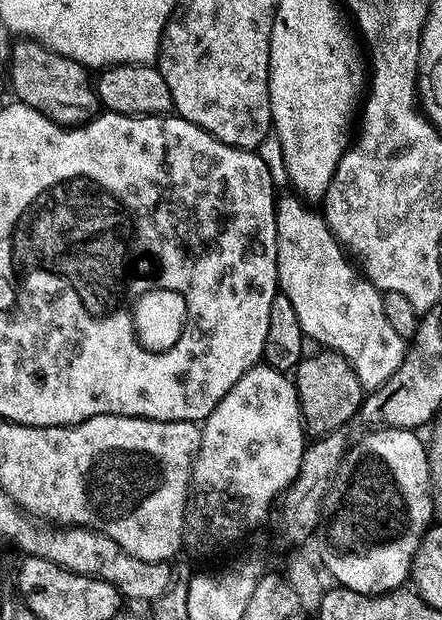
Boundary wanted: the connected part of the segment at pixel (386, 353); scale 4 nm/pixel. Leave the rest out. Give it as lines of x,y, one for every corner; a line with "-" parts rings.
280,197
275,204
279,237
279,289
289,300
289,304
293,304
304,335
310,341
312,338
313,341
320,342
320,347
328,351
340,353
356,370
357,377
367,392
379,390
395,375
397,368
401,368
407,355
408,343
397,336
393,324
389,324
389,316
385,316
384,291
375,287
352,261
348,251
327,225
326,217
320,211
318,214
315,211
317,209
308,205
303,198
292,197

